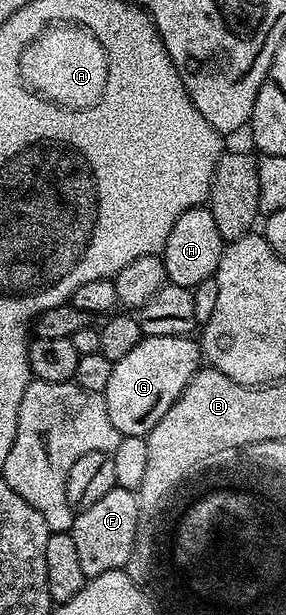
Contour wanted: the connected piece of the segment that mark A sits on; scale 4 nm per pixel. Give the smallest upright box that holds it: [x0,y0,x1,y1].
[21,24,107,109]

